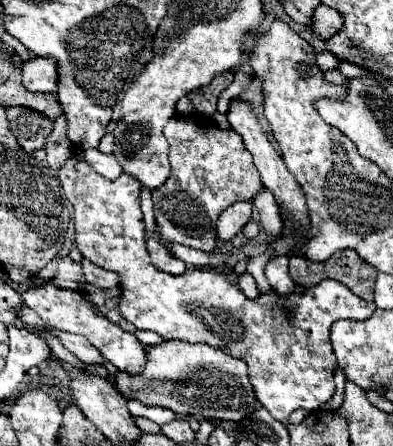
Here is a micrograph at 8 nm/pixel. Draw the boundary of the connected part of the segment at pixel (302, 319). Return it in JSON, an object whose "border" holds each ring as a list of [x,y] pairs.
{"border":[[[81,154],[67,160],[67,164],[57,172],[61,186],[75,208],[75,242],[83,254],[83,258],[93,264],[119,272],[121,276],[121,316],[135,324],[141,330],[151,330],[161,334],[165,340],[181,340],[189,344],[209,344],[221,348],[225,354],[233,358],[243,358],[249,366],[251,384],[257,400],[275,416],[279,422],[287,422],[289,414],[297,408],[317,410],[325,402],[329,402],[335,394],[333,372],[337,368],[337,358],[329,342],[331,324],[339,318],[365,320],[375,312],[375,302],[361,300],[355,296],[345,284],[337,280],[323,280],[317,286],[307,288],[301,294],[279,294],[275,290],[261,292],[259,298],[249,300],[237,286],[233,286],[223,274],[213,272],[209,268],[189,268],[181,276],[171,276],[167,272],[159,272],[149,256],[145,244],[145,222],[139,204],[141,182],[129,174],[121,174],[117,180],[107,180],[97,174]]]}

